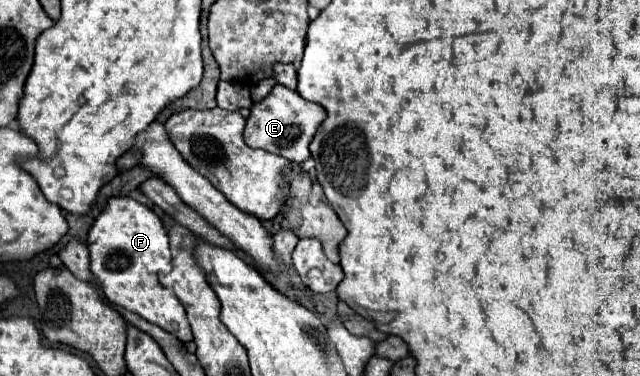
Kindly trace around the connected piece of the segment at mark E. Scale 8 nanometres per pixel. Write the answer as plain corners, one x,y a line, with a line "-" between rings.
275,85
271,93
251,107
251,115
245,125
245,141
251,147
267,149
269,153
277,153
289,161
303,163
309,159
309,143
315,135
315,129
323,123
325,109
315,105
313,101
303,99
295,90
290,90
284,85

